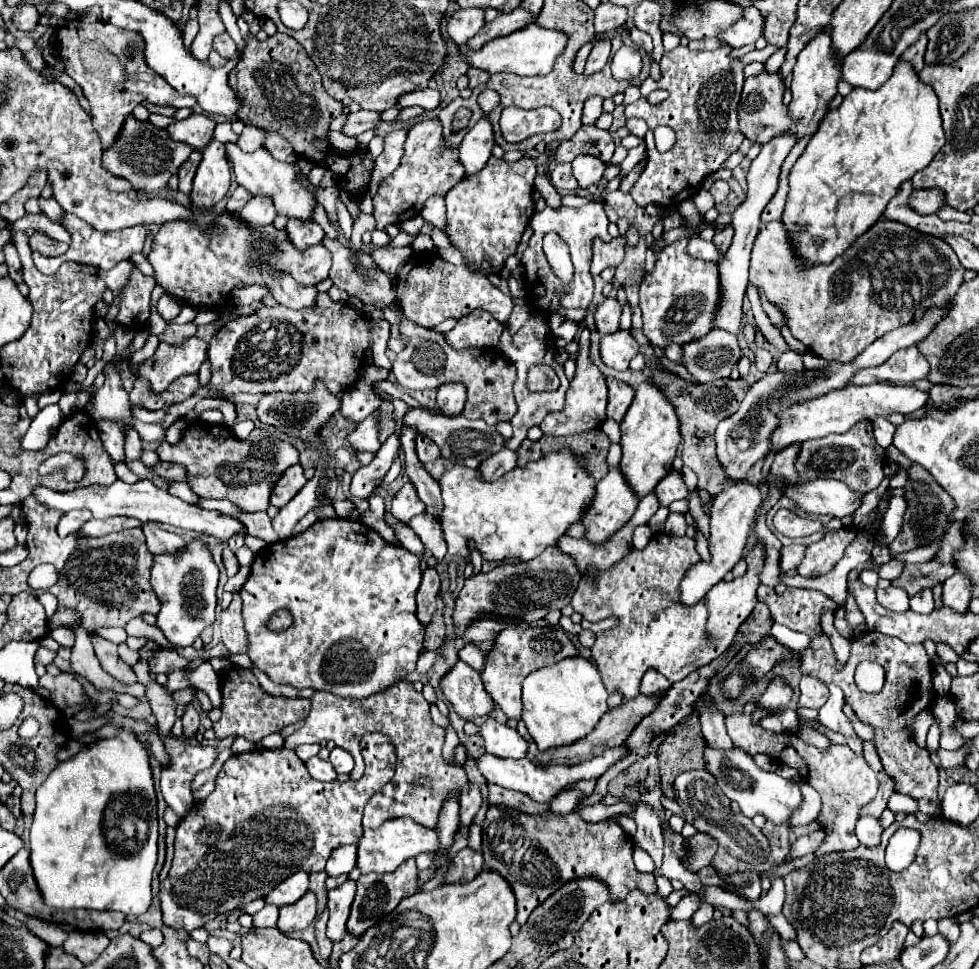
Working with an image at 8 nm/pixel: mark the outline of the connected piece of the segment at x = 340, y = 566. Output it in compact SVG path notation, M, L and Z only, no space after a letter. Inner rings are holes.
M341 518L317 520L305 532L291 536L287 540L279 540L271 546L267 544L263 550L259 550L255 554L255 560L251 564L251 574L239 592L241 600L243 600L245 630L249 634L249 652L247 654L249 654L251 662L255 664L255 668L265 672L277 684L289 684L297 690L301 690L301 688L323 690L323 692L331 692L331 694L341 696L341 698L367 698L371 694L377 694L377 692L389 688L391 684L399 682L401 678L405 678L407 674L411 674L415 670L415 662L417 662L421 646L423 646L423 626L419 626L419 620L415 618L415 594L417 594L421 578L422 574L419 572L419 558L417 556L413 556L411 552L407 552L401 546L387 544L375 530L367 528L365 524L361 524L357 520L341 520ZM329 546L335 546L333 554L327 552ZM279 608L287 608L293 614L293 624L285 632L273 632L267 628L269 616L273 612L277 612Z

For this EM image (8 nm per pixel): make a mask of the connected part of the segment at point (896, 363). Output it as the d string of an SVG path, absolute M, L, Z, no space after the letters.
M917 346L897 350L883 366L875 366L875 382L913 384L915 380L927 378L929 362L923 358Z

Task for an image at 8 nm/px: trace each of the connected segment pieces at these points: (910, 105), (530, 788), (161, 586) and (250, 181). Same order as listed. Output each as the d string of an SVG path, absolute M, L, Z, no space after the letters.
M899 62L889 82L879 90L869 92L855 88L845 96L841 106L827 114L827 122L819 126L819 134L809 140L805 152L789 172L789 194L781 222L787 228L787 238L795 246L801 264L807 268L831 264L837 256L843 256L843 252L883 216L885 206L899 192L899 186L911 180L915 172L929 166L943 144L945 134L941 128L939 102L933 90L919 82L907 62Z
M619 744L615 748L607 748L603 750L599 756L587 760L587 762L581 762L581 764L573 764L573 766L535 766L533 762L529 762L527 758L523 760L501 760L501 758L495 758L491 754L483 754L479 760L477 760L477 766L481 770L481 774L485 776L487 782L491 784L499 784L507 790L515 790L515 792L523 792L527 794L531 800L535 802L549 802L551 798L555 798L557 794L561 794L567 786L579 782L579 780L597 780L601 778L607 768L611 768L613 764L617 764L623 756L627 756L629 748L625 744Z
M199 540L187 544L183 554L161 554L155 556L151 568L151 584L161 602L161 610L157 614L157 628L165 634L165 638L175 646L191 646L195 638L199 638L201 630L215 622L215 590L219 580L219 568L215 566L209 550Z
M225 144L225 146L227 146L229 160L235 164L233 172L235 172L235 180L239 186L247 188L251 192L251 196L259 196L259 194L269 196L275 204L277 214L283 214L287 218L295 218L301 222L313 220L313 210L317 206L317 200L301 184L295 166L287 166L285 162L275 162L275 158L271 158L271 154L267 154L267 150L263 150L263 148L247 154L237 144Z

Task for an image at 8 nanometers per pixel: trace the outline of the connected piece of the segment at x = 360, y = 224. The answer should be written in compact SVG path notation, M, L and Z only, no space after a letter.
M359 212L355 222L353 222L353 236L351 236L351 244L355 250L359 250L359 244L361 244L361 236L365 232L373 232L375 230L375 218L373 214L363 214Z

